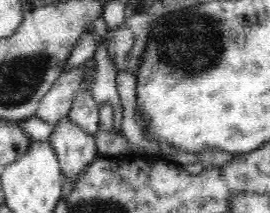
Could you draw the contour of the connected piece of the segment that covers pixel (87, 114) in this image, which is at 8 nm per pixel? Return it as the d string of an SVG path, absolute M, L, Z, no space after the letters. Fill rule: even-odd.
M88 58L82 65L86 69L86 74L82 78L82 88L74 94L72 108L68 116L69 120L78 126L78 128L94 135L98 132L100 118L99 106L89 93L89 86L92 84L93 72L95 71L95 60Z

